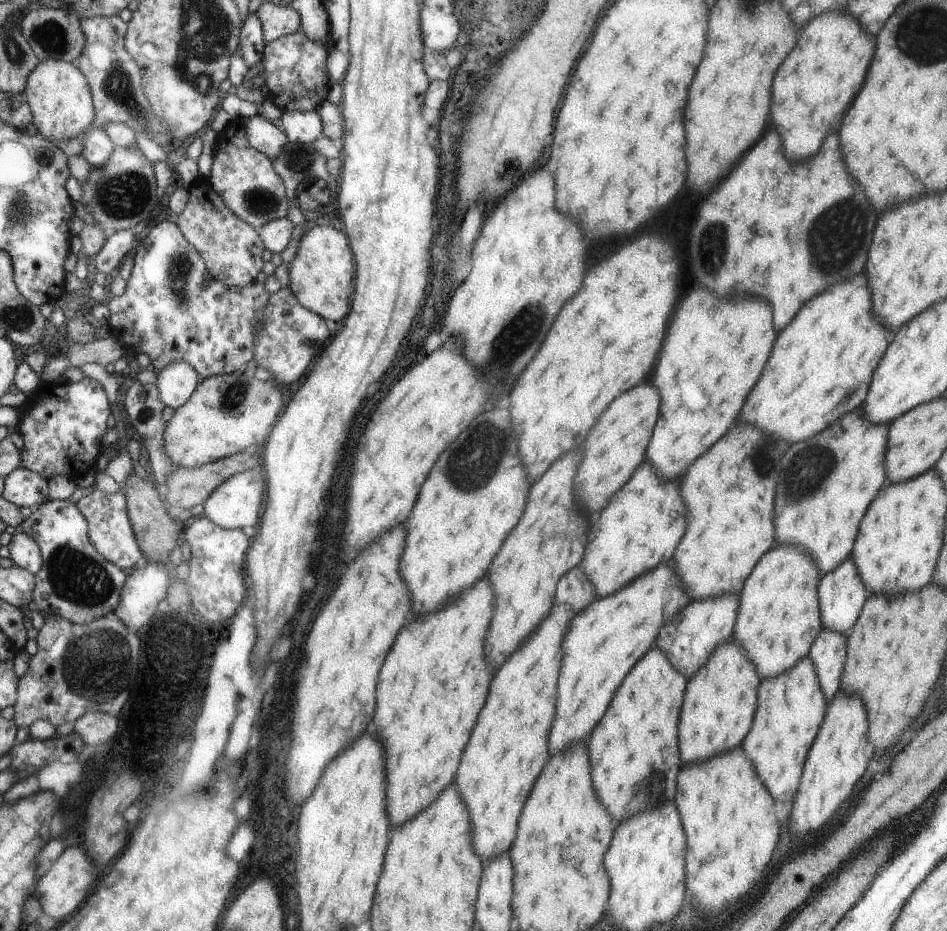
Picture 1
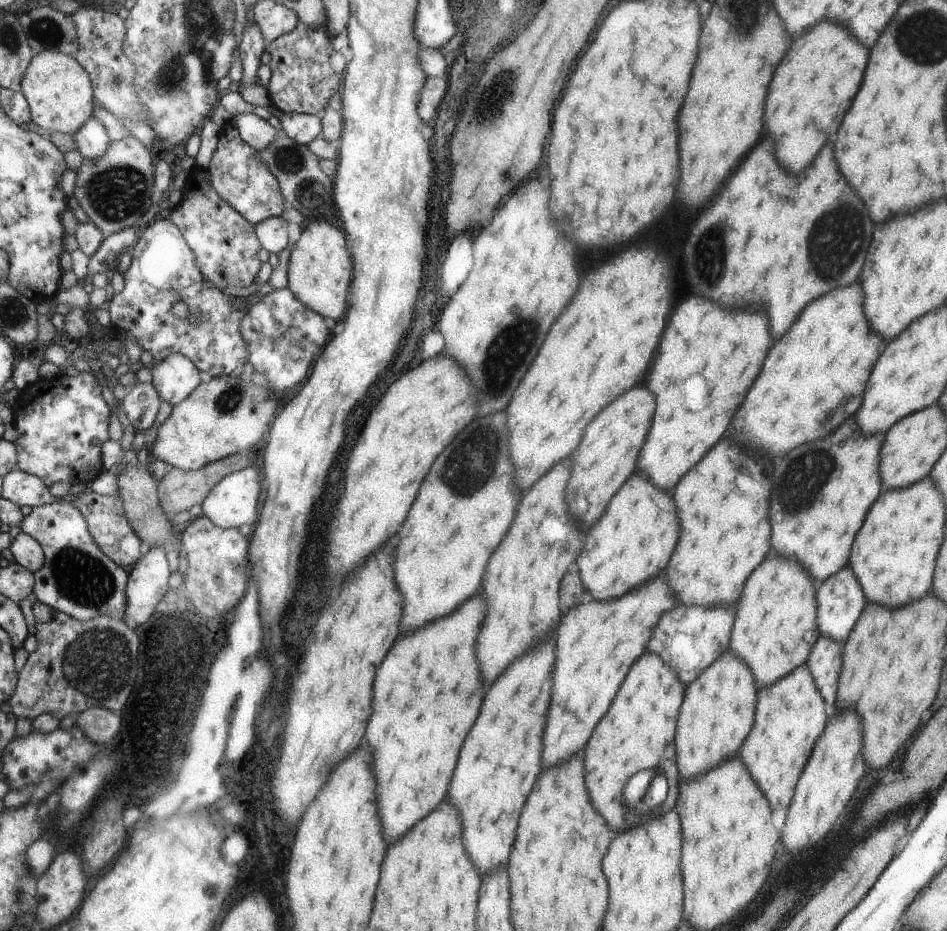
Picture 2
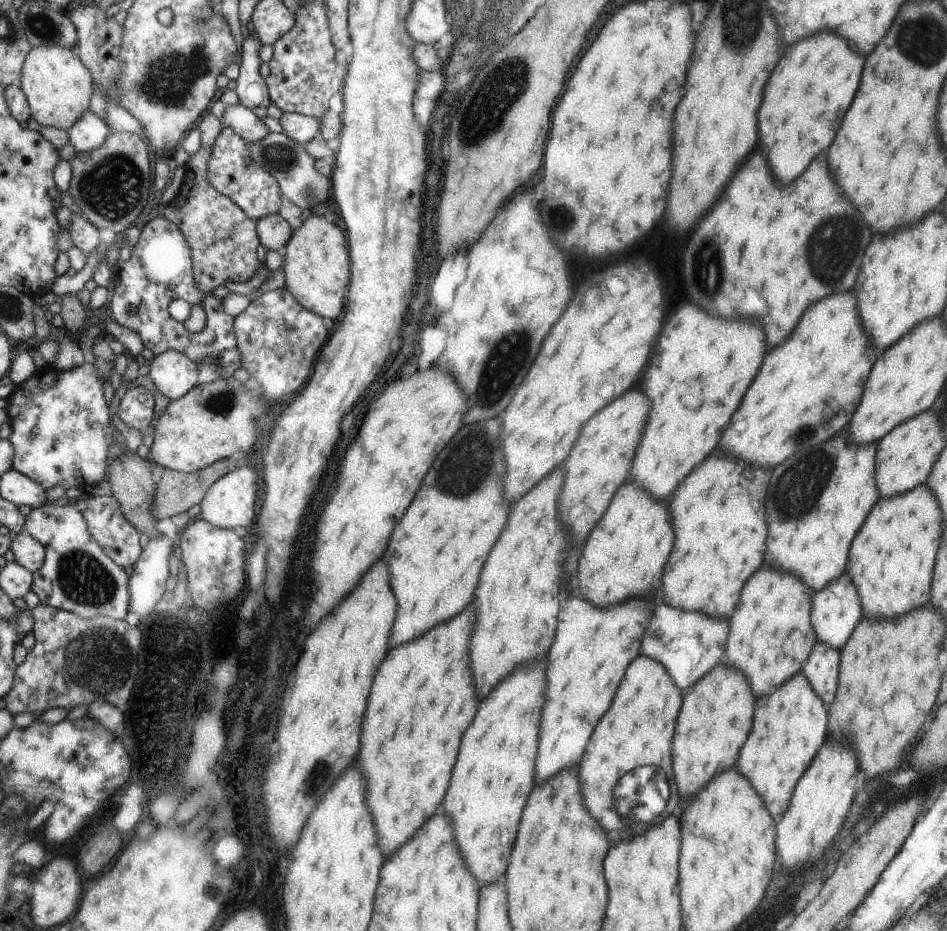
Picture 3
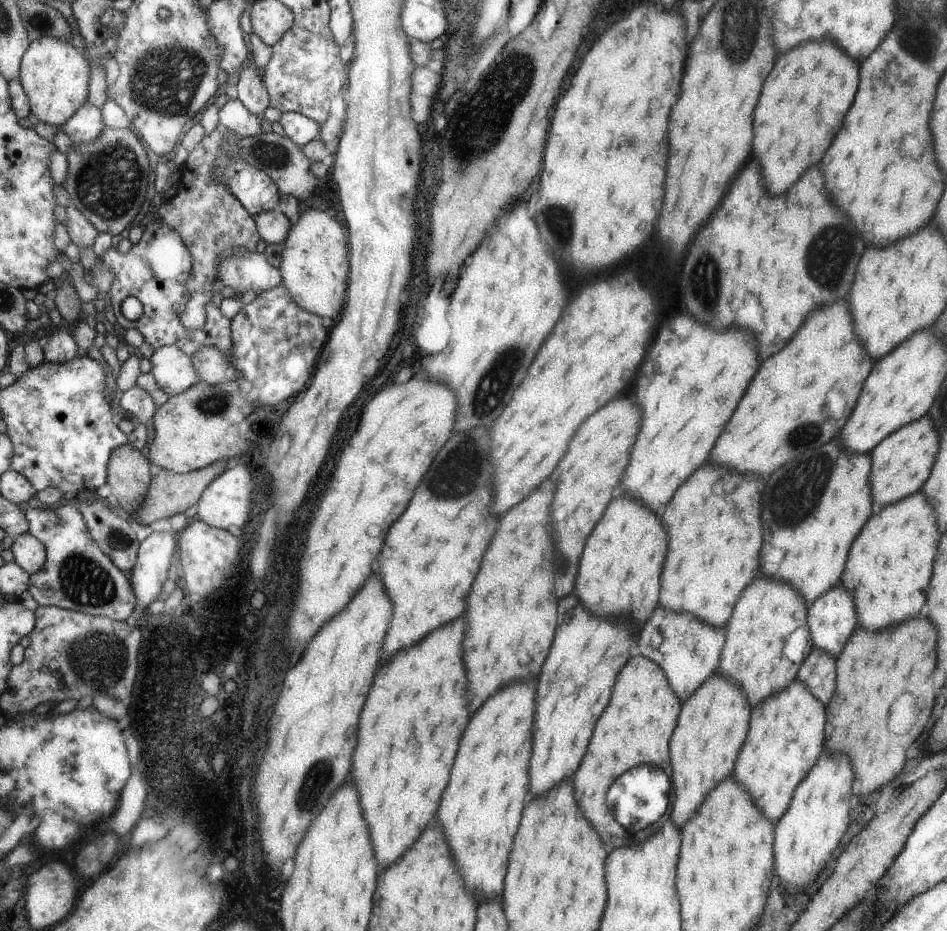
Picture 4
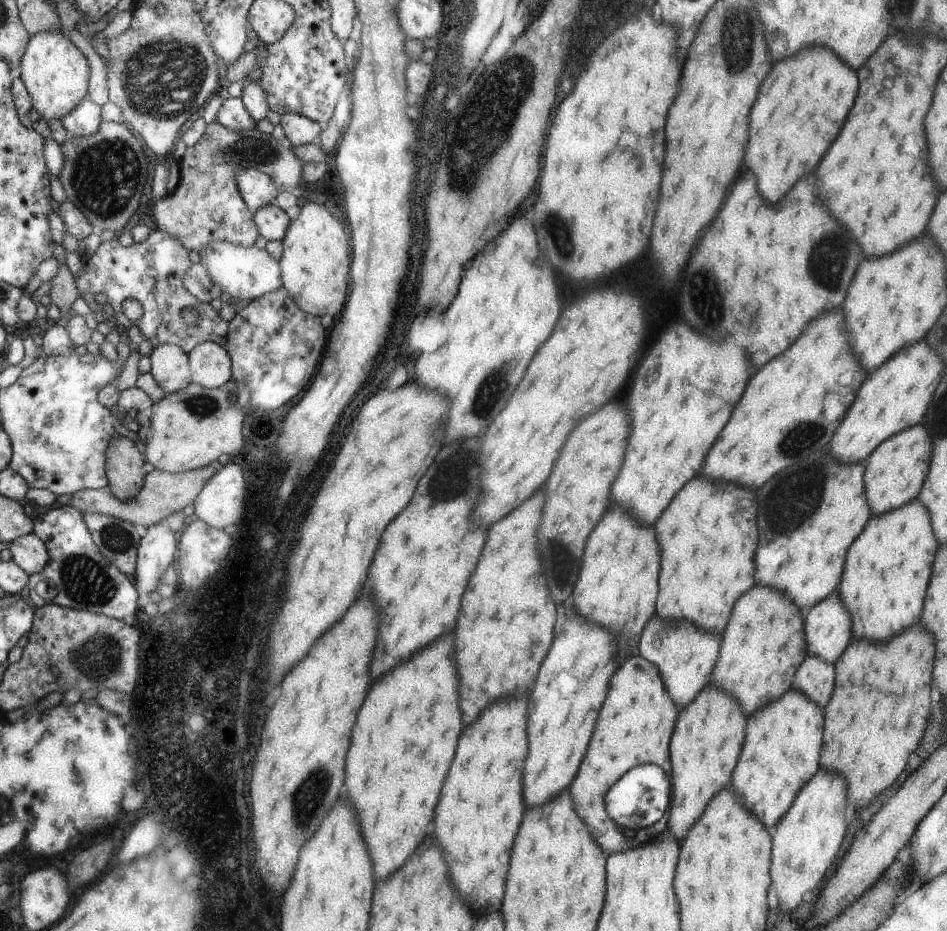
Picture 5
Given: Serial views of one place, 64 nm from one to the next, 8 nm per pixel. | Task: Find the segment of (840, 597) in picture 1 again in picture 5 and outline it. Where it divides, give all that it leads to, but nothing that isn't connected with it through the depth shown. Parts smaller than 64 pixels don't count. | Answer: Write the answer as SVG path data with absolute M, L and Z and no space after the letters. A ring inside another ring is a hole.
M838 590L804 613L806 654L834 663L851 638L849 612L845 610Z

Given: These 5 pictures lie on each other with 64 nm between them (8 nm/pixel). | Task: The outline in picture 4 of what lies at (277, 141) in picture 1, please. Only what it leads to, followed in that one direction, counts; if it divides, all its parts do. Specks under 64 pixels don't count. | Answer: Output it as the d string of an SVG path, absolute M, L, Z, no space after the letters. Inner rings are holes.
M239 99L228 100L218 111L218 120L223 129L232 130L240 138L262 133L259 128L260 119L250 113Z

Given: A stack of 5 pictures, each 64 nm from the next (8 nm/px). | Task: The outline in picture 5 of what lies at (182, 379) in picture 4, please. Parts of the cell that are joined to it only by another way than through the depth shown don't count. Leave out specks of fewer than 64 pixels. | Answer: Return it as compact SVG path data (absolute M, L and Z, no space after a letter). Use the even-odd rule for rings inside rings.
M157 344L152 346L148 358L151 364L148 373L165 393L179 391L190 384L187 356L179 346Z

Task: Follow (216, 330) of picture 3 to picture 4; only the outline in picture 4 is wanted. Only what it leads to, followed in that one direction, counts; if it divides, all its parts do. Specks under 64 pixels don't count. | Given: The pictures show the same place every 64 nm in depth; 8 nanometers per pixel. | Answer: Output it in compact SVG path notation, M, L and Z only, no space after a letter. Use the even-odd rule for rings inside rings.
M156 221L144 226L139 241L132 244L128 252L122 253L117 246L109 247L100 262L115 276L108 292L112 310L119 324L125 329L135 328L153 351L174 346L190 357L202 347L215 347L229 360L232 354L231 320L221 314L221 307L214 306L211 301L205 304L206 319L198 331L187 330L173 313L172 307L176 303L185 304L189 300L189 292L185 287L192 259L189 251L178 232ZM127 296L133 296L141 303L142 312L136 320L128 320L121 312L121 304Z

